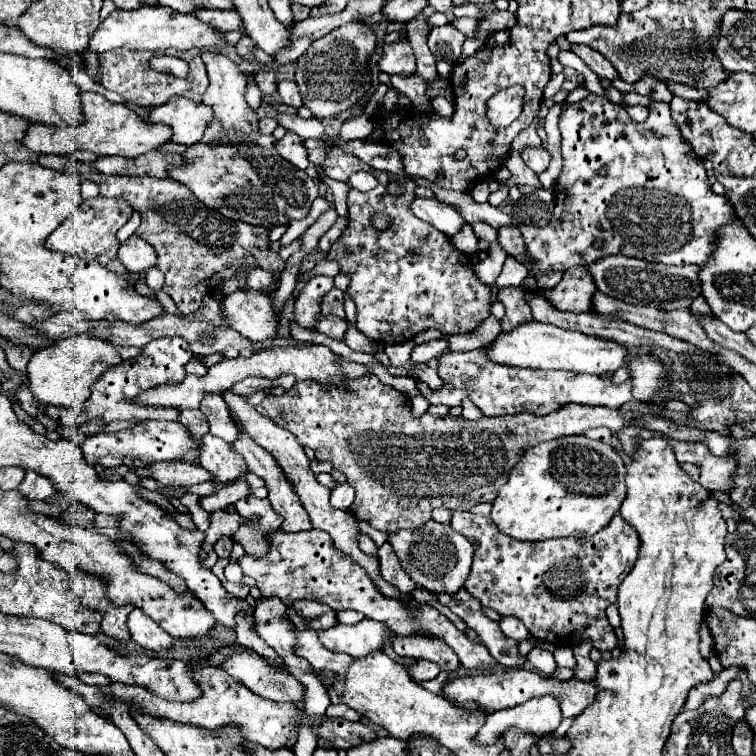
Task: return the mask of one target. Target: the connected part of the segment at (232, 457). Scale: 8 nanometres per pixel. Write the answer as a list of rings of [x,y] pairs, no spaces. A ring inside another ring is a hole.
[[[211,433],[203,435],[203,449],[199,453],[199,463],[215,475],[217,483],[237,479],[247,469],[243,457],[237,455],[227,441]]]

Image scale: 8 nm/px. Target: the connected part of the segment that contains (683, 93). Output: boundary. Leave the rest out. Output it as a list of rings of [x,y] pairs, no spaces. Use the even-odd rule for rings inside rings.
[[[669,83],[667,86],[673,95],[687,100],[703,102],[708,97],[705,89],[699,90],[680,83]]]

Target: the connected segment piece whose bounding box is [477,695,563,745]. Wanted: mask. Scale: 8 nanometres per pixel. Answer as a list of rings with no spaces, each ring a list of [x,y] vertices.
[[[535,697],[523,705],[489,713],[485,725],[477,735],[477,741],[483,745],[491,745],[497,741],[497,737],[503,735],[507,727],[517,727],[521,731],[533,733],[535,737],[541,737],[555,731],[561,719],[561,709],[555,697]]]

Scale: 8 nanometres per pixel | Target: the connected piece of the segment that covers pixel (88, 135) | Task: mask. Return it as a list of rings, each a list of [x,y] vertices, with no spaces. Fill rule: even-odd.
[[[87,91],[81,93],[81,103],[83,103],[83,123],[75,127],[57,127],[57,125],[47,125],[47,123],[31,123],[25,137],[23,145],[31,149],[33,153],[49,153],[49,155],[69,155],[73,151],[91,151],[97,155],[123,155],[123,157],[135,157],[143,155],[147,151],[153,151],[161,143],[171,139],[171,131],[167,125],[159,123],[147,123],[141,117],[137,117],[135,111],[131,111],[123,103],[111,103],[105,95]]]

